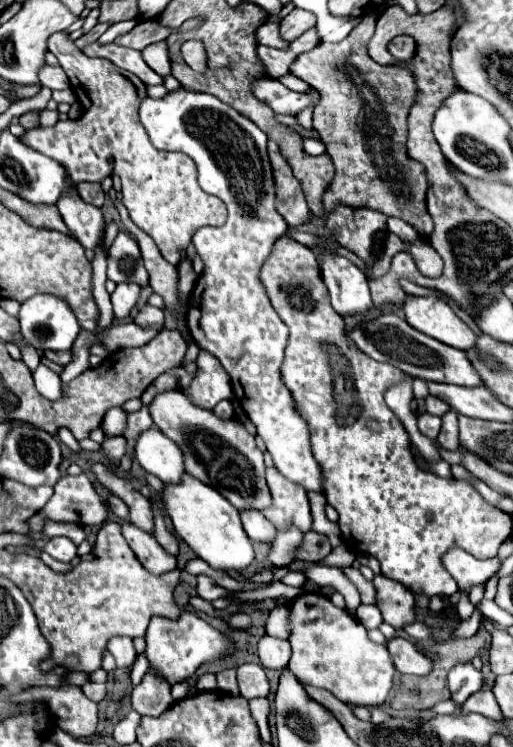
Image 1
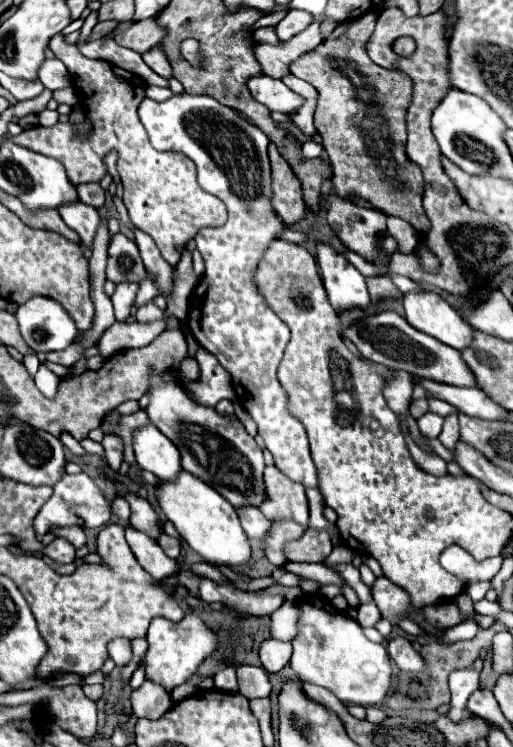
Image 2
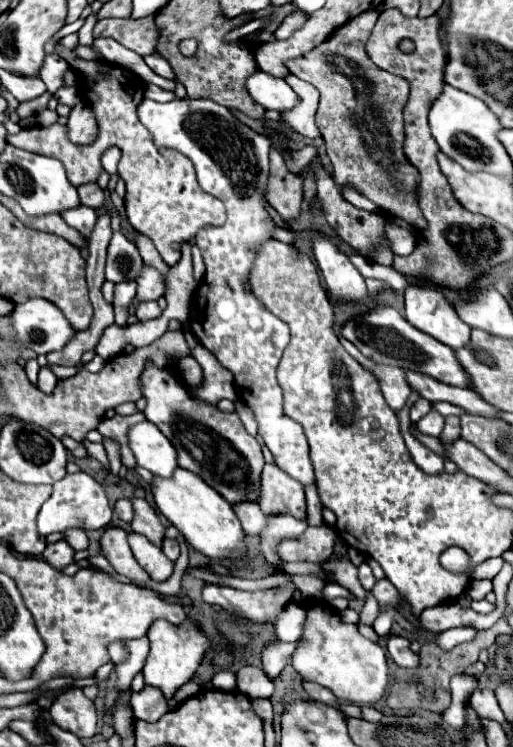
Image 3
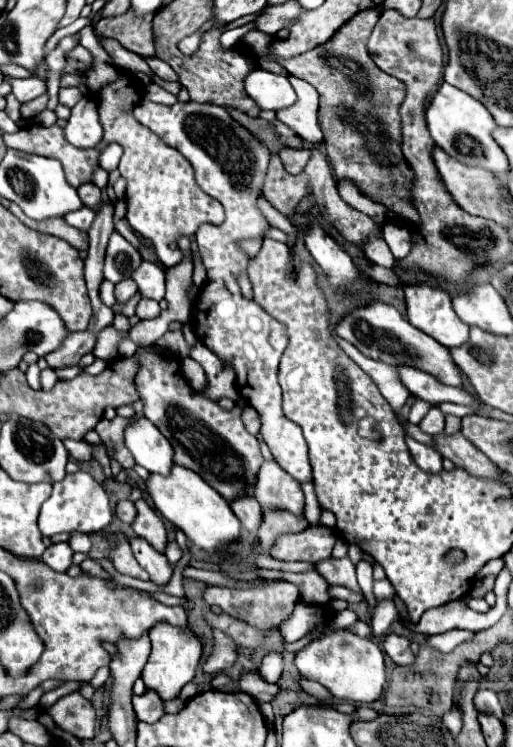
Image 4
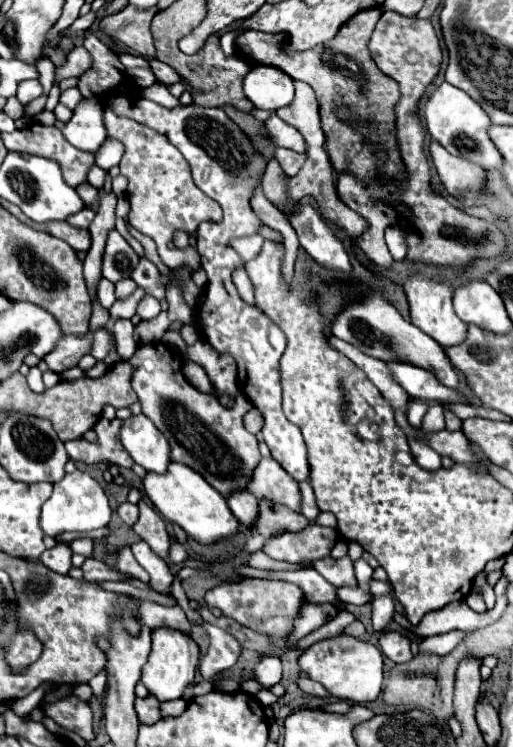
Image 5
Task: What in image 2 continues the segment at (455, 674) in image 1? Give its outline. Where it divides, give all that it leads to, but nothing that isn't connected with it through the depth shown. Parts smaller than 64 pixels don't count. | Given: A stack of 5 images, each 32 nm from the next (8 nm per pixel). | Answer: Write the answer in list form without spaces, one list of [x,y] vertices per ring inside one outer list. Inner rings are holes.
[[[462,668],[462,670],[454,670],[450,674],[451,709],[448,717],[453,722],[460,722],[468,714],[464,708],[466,700],[478,688],[480,688],[480,674],[476,670]]]

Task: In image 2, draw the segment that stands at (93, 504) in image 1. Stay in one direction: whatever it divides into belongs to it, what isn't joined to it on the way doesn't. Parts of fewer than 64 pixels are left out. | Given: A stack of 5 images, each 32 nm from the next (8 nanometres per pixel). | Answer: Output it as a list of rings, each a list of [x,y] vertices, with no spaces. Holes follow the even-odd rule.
[[[80,472],[80,474],[64,474],[60,482],[53,486],[53,494],[44,504],[44,508],[34,518],[36,534],[46,534],[50,526],[82,526],[82,528],[100,528],[110,520],[110,504],[104,500],[96,482]]]

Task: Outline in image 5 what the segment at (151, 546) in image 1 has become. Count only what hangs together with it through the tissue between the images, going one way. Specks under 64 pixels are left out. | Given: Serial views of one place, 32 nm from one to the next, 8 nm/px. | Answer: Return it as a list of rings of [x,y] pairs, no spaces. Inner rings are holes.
[[[144,540],[132,544],[132,554],[140,562],[140,566],[150,574],[150,586],[158,592],[168,592],[170,582],[172,582],[172,572],[170,572],[168,562],[156,556],[156,552],[152,552],[144,544]]]

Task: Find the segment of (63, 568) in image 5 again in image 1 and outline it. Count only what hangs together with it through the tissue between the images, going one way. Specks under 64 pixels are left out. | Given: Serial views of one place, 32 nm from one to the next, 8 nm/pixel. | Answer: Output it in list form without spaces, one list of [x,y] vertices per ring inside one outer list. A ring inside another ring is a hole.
[[[52,538],[48,540],[48,544],[44,546],[44,550],[56,558],[56,560],[62,560],[62,562],[72,562],[76,558],[76,550],[78,546],[70,540],[70,538]]]

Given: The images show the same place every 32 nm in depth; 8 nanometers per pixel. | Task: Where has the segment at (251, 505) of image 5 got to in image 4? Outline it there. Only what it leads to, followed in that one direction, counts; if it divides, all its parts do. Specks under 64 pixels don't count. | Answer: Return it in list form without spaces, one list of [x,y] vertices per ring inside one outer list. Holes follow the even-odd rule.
[[[238,498],[232,504],[232,512],[236,512],[238,520],[242,522],[244,532],[258,532],[260,528],[260,520],[262,520],[262,510],[260,504],[256,502],[256,498]]]

